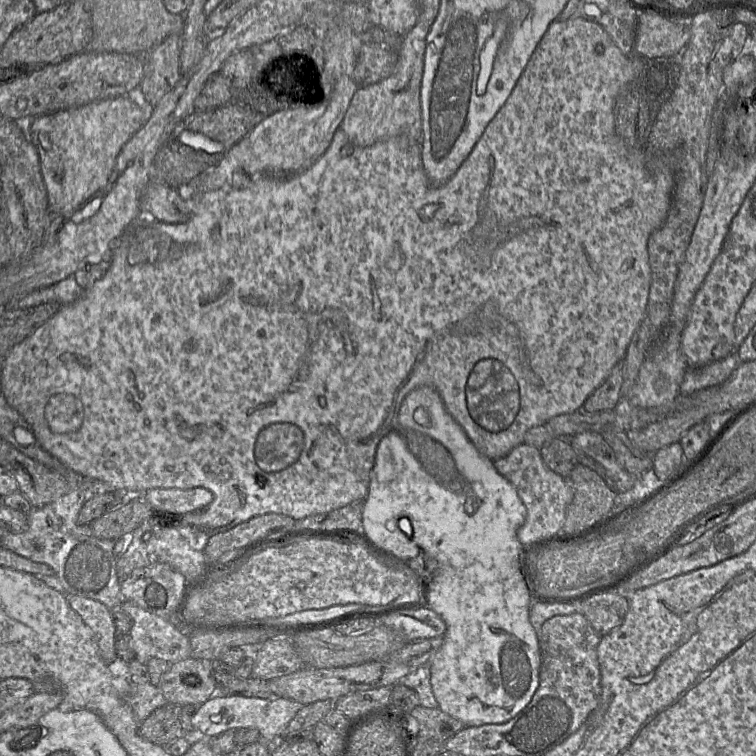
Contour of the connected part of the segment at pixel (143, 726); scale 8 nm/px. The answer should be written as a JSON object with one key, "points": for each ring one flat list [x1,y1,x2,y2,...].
{"points":[[167,703,153,711,139,725,139,735,161,746,167,746,183,735,180,722,182,706]]}

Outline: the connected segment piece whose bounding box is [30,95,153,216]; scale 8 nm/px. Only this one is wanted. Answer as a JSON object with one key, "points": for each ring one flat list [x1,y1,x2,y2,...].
{"points":[[125,95,34,117,30,128,30,140,40,158,41,173,48,193,51,215,70,216,105,188,121,150,146,123,152,108,133,95]]}

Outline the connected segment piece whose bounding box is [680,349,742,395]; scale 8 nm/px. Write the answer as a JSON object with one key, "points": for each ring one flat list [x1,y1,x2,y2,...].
{"points":[[735,349,722,360,714,361,700,368,688,367,680,386,680,394,689,395,708,387,720,385,741,363]]}

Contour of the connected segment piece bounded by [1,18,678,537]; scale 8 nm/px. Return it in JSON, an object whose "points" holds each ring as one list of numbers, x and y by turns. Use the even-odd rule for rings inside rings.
{"points":[[582,18,555,20,537,45,504,105,489,122,469,156,441,187,434,188,429,183,422,163,421,144,409,143,405,137,397,136,371,146,358,146,340,128,335,132,329,147,320,158,301,173,289,178,263,176,254,179,244,188,224,187,206,192,195,191,190,186,188,190,184,189,186,194,190,194,192,206,192,216,187,222,176,224,158,220,142,222,137,217,114,244,110,268,105,275,90,288,83,290,78,300,62,305,49,320,15,344,2,358,1,389,6,401,32,427,45,451,86,478,104,483,116,490,146,492,154,488,206,488,211,491,214,498,207,507,185,514,174,512,175,516,171,522,175,526,195,526,209,533,209,537,264,514,283,514,294,520,300,520,313,514,329,512,353,502,363,501,369,490,370,472,374,466,379,442,394,425,399,407,407,394,422,386,432,387,440,394,448,413,462,427,482,455,492,461,502,458,515,447,524,444,525,434,529,429,545,425,554,416,582,410,587,398,606,380,614,365,623,360,634,332,645,317,651,283,647,242,649,236,662,226,670,210,674,191,674,172,671,171,670,157,664,155,663,152,648,150,648,141,642,148,633,148,625,143,616,131,614,106,623,88,628,84,637,84,647,89,647,101,652,105,654,117,671,93,672,80,676,78,676,72,678,72,676,57,645,59,635,53,635,46,633,55,625,55,614,44,607,32,595,22]]}

